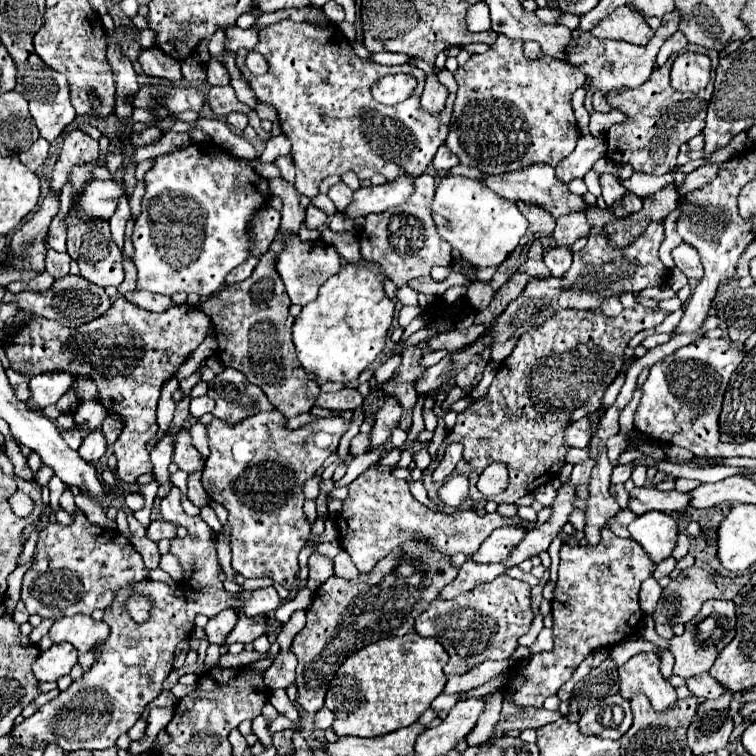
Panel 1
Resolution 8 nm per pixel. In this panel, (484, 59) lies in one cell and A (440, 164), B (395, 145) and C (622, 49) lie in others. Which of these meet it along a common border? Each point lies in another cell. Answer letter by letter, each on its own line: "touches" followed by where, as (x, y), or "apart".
A: touches (452, 152)
B: touches (450, 118)
C: touches (576, 67)

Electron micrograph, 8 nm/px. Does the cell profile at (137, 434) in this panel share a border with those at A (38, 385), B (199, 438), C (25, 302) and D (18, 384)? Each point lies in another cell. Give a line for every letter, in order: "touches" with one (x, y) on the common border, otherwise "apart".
A: touches (54, 371)
B: apart
C: touches (68, 325)
D: touches (19, 372)

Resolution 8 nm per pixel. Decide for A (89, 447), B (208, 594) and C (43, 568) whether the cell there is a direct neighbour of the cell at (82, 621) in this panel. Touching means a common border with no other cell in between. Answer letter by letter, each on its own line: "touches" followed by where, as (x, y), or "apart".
A: apart
B: touches (100, 644)
C: touches (72, 615)

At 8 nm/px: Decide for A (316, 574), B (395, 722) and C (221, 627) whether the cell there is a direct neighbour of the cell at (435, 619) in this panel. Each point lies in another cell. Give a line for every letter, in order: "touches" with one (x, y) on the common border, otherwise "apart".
A: apart
B: touches (439, 643)
C: apart

